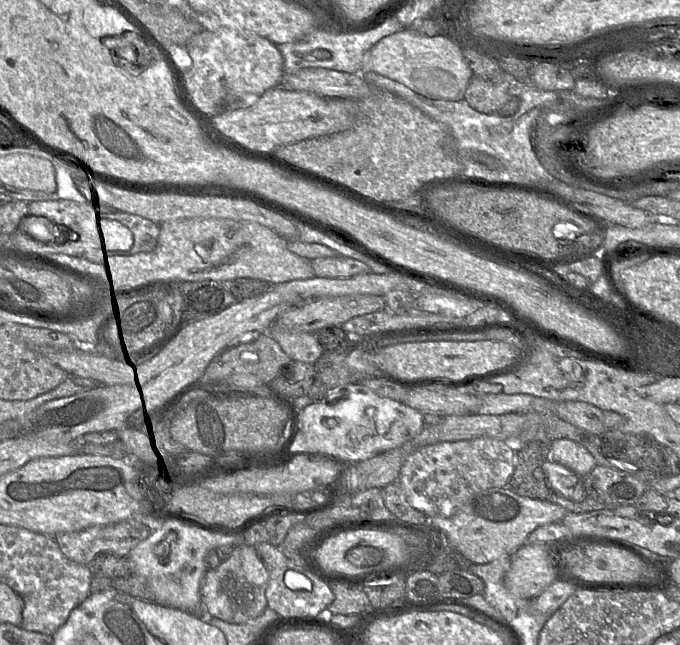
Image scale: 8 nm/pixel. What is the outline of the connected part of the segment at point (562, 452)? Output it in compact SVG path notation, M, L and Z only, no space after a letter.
M556 439L551 442L550 460L580 476L587 476L596 466L593 455L582 445L570 439Z

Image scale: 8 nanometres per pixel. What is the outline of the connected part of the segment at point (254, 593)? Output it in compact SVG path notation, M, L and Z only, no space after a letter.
M245 543L235 547L231 556L216 568L209 569L202 581L202 611L205 615L219 618L231 623L245 623L258 617L267 607L265 595L269 572L259 558L255 547Z

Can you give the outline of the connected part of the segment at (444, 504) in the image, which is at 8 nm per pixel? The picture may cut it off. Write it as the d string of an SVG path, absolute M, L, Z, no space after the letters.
M478 437L440 442L417 450L403 463L398 482L411 507L427 517L449 518L477 494L507 486L514 469L515 452L512 442Z

